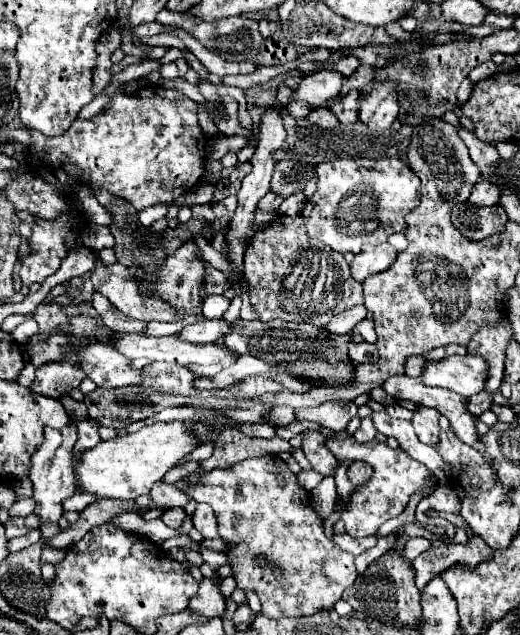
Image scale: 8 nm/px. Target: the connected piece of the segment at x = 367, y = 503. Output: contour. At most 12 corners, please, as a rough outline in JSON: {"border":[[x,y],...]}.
{"border":[[354,437],[328,441],[338,461],[374,475],[340,511],[352,537],[376,535],[430,477],[406,451]]}

